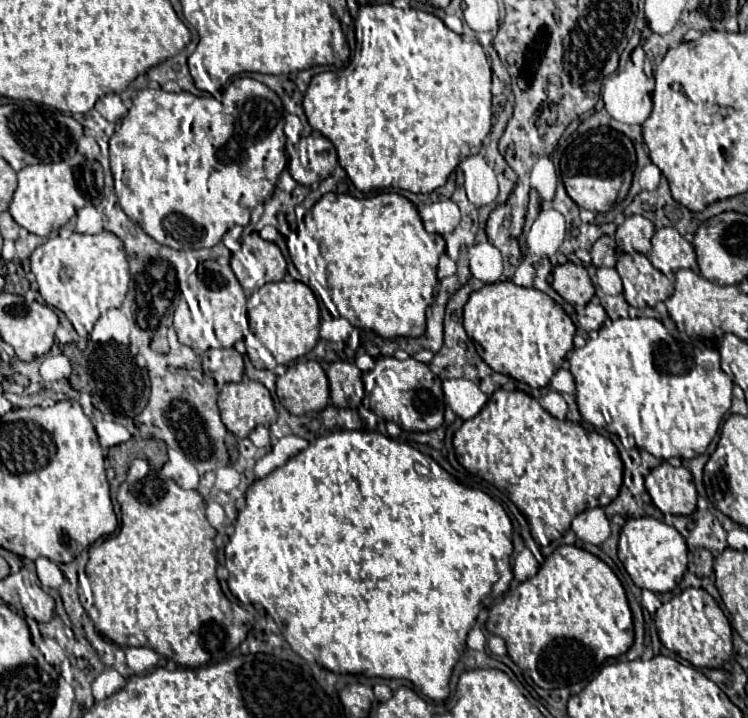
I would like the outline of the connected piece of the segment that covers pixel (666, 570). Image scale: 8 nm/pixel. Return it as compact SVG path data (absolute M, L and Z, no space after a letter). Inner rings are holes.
M638 517L638 519L628 519L620 531L618 559L622 561L628 575L640 589L666 593L672 591L682 581L688 565L688 549L684 537L674 527L654 517Z

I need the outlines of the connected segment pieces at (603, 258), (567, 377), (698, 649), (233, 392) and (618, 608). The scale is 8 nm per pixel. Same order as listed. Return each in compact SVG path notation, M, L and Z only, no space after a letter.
M602 235L590 249L592 255L592 263L596 267L614 267L616 259L618 259L618 251L616 251L616 241L610 235Z
M558 369L550 381L550 387L558 393L568 393L568 395L574 395L576 393L576 387L574 387L574 377L568 369Z
M684 589L664 603L654 617L662 645L694 667L720 669L732 655L732 627L718 603L704 589Z
M258 381L226 383L218 394L218 408L228 431L238 437L248 437L256 425L270 427L276 421L270 391Z
M574 545L558 547L532 579L526 579L516 589L508 591L504 599L490 609L486 631L504 639L510 659L542 689L568 687L574 681L596 673L606 659L624 655L634 641L632 613L622 583L604 561Z

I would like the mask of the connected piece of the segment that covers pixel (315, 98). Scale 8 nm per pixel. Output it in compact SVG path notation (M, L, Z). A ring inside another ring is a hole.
M364 5L356 17L356 23L362 27L362 43L360 43L358 53L350 61L350 65L340 71L318 73L312 77L312 81L308 85L308 91L306 91L304 103L302 103L308 123L312 125L312 129L318 129L324 137L328 137L334 143L334 147L338 151L340 167L348 173L350 181L362 193L370 193L376 189L390 189L390 187L404 189L410 193L432 193L434 189L438 189L446 183L448 175L456 169L456 165L462 159L472 157L480 151L484 137L492 129L492 71L488 67L486 53L480 43L464 41L462 35L450 31L442 23L442 19L438 19L432 13L418 11L418 9L396 9L392 5Z

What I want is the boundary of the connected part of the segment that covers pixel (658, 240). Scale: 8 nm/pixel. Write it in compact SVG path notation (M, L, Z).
M662 227L654 233L648 259L668 277L672 277L682 267L698 269L692 243L688 243L674 227Z

